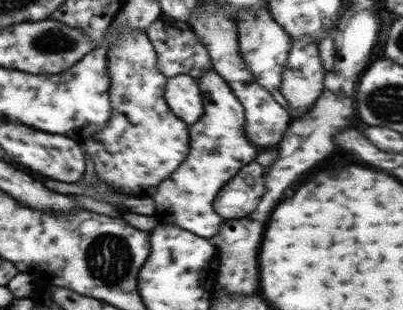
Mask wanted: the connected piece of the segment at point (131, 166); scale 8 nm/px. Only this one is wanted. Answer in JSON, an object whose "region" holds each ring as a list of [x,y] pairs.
{"region":[[[119,30],[119,38],[111,44],[107,52],[107,69],[111,77],[109,101],[111,101],[111,119],[103,132],[99,132],[95,138],[83,142],[85,150],[89,152],[97,176],[107,182],[109,186],[121,186],[119,192],[125,194],[145,194],[153,196],[157,186],[169,178],[177,166],[187,158],[189,154],[189,128],[169,108],[164,97],[165,84],[168,76],[165,76],[157,66],[157,53],[151,44],[146,32],[139,30]]]}

